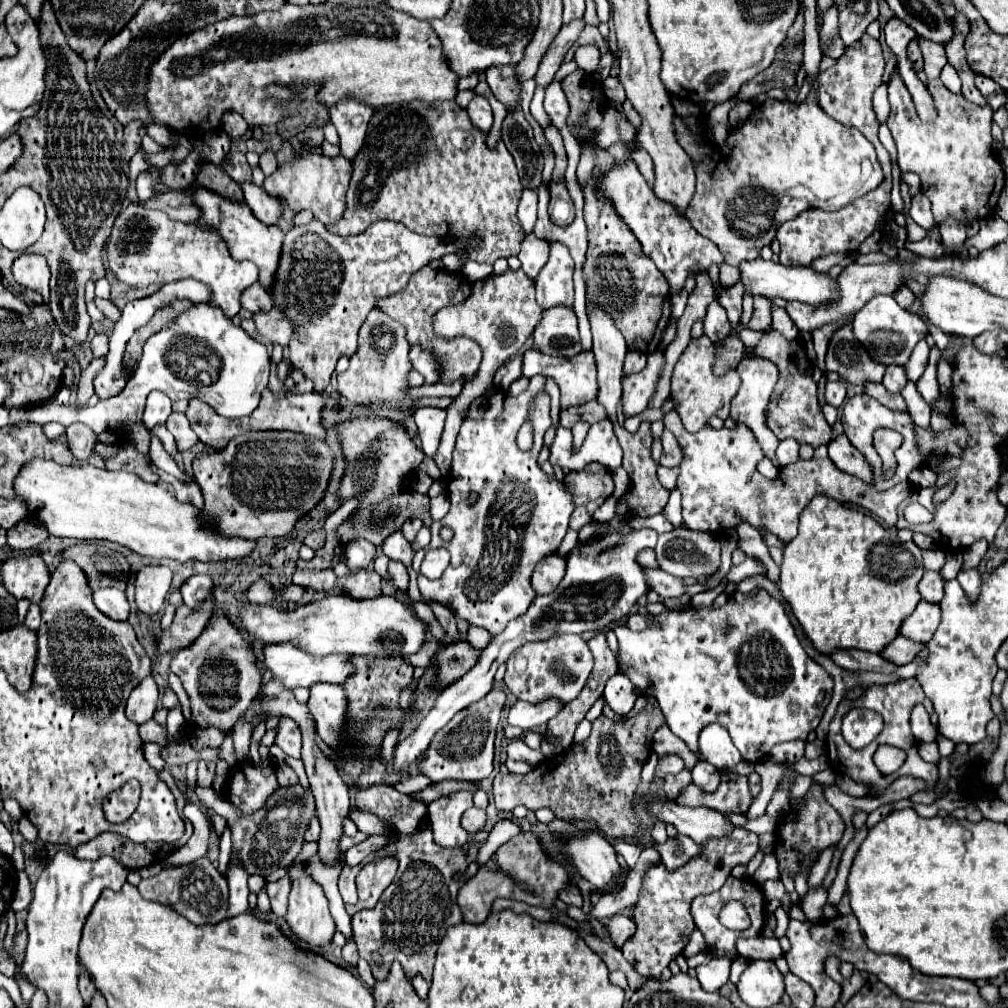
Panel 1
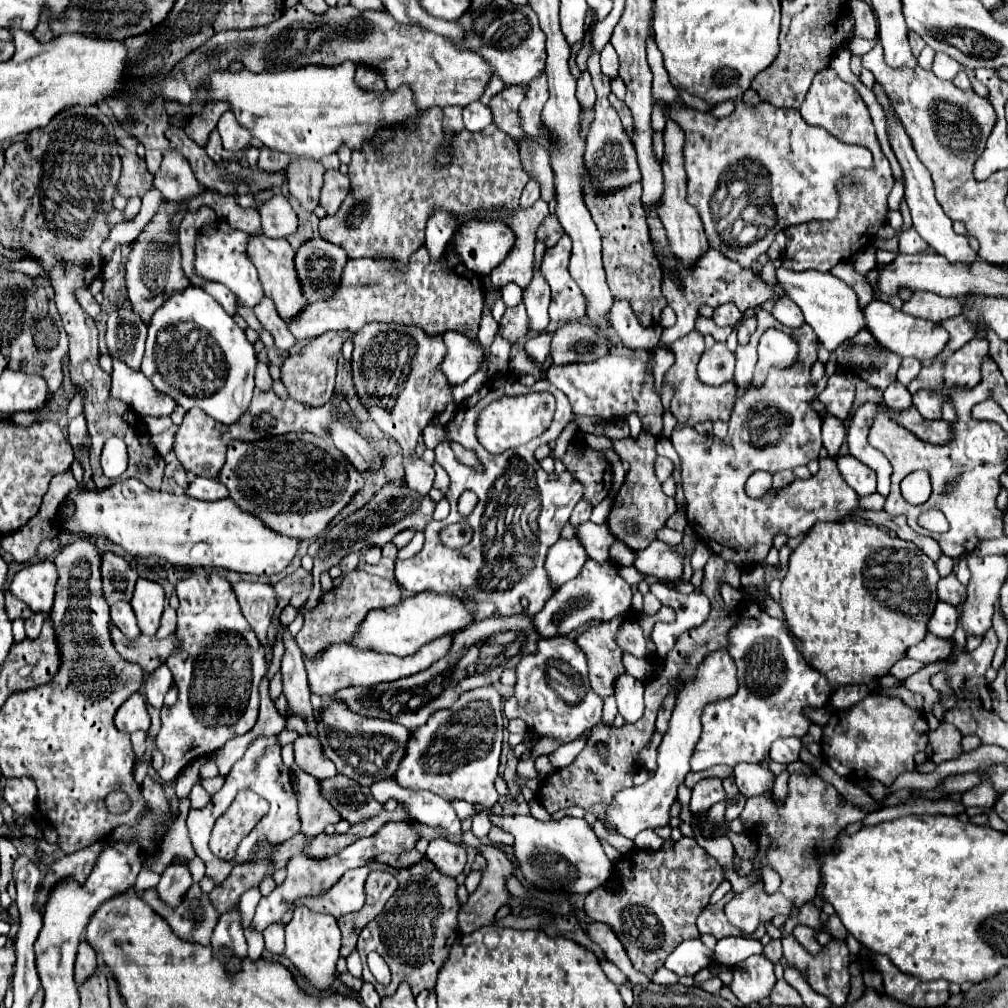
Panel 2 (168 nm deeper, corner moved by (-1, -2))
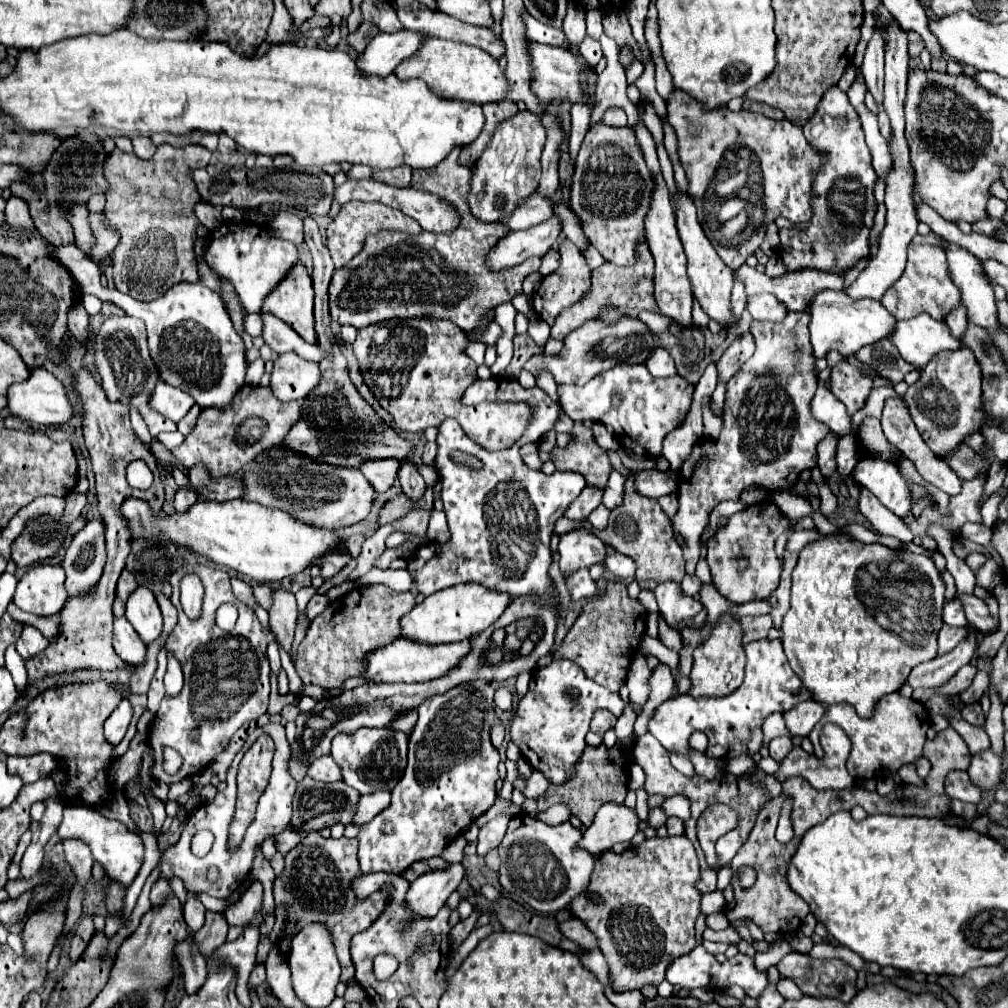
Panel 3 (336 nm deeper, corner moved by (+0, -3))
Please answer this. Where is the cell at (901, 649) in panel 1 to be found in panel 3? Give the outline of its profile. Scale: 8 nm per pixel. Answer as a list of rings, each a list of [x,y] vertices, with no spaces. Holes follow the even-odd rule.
[[[942,627],[938,633],[938,655],[944,655],[948,651],[952,651],[956,647],[956,643],[960,643],[966,637],[966,627]]]

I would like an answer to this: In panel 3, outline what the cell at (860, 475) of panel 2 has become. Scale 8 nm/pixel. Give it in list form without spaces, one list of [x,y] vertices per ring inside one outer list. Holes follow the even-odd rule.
[[[860,487],[860,501],[858,501],[860,511],[864,513],[864,517],[874,525],[874,529],[880,535],[890,535],[890,537],[898,537],[902,541],[912,541],[912,533],[910,529],[902,523],[900,517],[896,517],[890,509],[882,507],[882,503],[878,503],[878,499],[872,495],[870,489]]]

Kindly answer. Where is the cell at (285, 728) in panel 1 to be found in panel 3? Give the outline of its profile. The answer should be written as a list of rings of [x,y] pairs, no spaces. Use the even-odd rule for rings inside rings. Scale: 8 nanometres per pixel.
[[[322,755],[322,757],[314,759],[308,765],[308,777],[318,779],[318,781],[326,781],[326,783],[332,783],[332,781],[340,781],[342,779],[340,767],[334,763],[332,755]]]

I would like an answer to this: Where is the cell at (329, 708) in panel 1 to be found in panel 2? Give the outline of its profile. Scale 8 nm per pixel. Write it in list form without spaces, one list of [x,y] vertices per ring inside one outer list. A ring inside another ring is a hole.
[[[329,702],[317,722],[317,734],[323,744],[325,756],[337,766],[337,772],[355,778],[361,786],[371,786],[379,780],[393,778],[405,754],[409,730],[389,720],[363,718],[351,712],[343,702]]]

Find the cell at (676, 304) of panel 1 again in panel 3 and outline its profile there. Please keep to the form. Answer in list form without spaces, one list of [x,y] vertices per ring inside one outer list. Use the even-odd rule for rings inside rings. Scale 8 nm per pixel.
[[[644,311],[644,313],[638,315],[638,319],[640,319],[642,323],[646,323],[646,327],[650,327],[652,333],[664,333],[664,331],[668,331],[670,325],[672,325],[670,317],[664,317],[664,315],[660,315],[660,313],[646,313],[646,311]]]

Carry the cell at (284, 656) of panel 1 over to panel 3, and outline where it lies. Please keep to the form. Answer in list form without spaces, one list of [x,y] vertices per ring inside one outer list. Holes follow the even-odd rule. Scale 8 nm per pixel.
[[[396,639],[384,647],[378,647],[366,655],[366,671],[362,671],[362,679],[372,683],[396,683],[396,681],[430,681],[446,675],[450,667],[458,665],[460,657],[466,655],[470,645],[466,641],[458,643],[442,643],[442,645],[426,645],[426,643],[410,643],[408,639]]]

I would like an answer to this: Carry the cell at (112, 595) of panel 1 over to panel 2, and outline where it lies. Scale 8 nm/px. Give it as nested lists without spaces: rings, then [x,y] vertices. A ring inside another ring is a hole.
[[[123,600],[121,602],[115,602],[111,606],[111,620],[125,634],[127,640],[135,640],[141,634],[129,602],[123,602]]]

